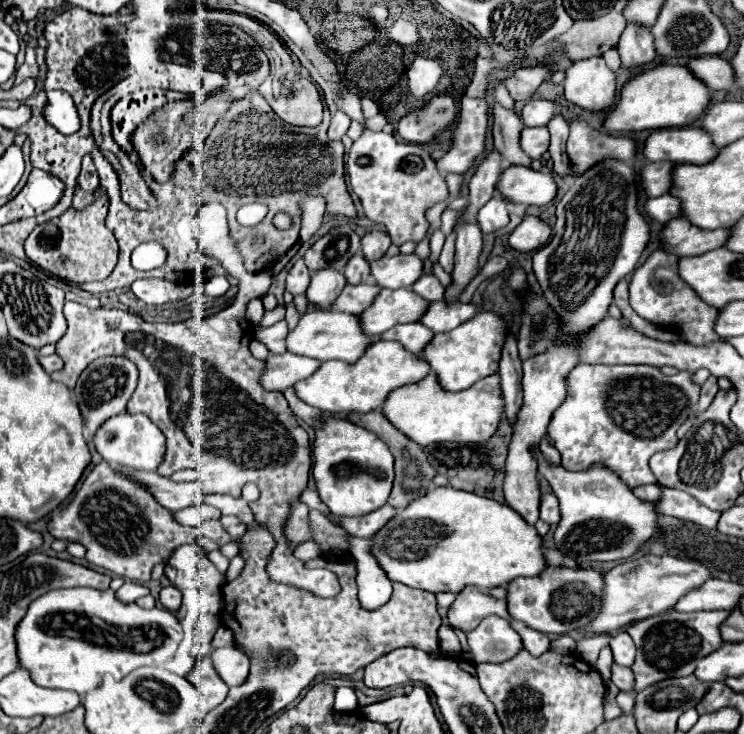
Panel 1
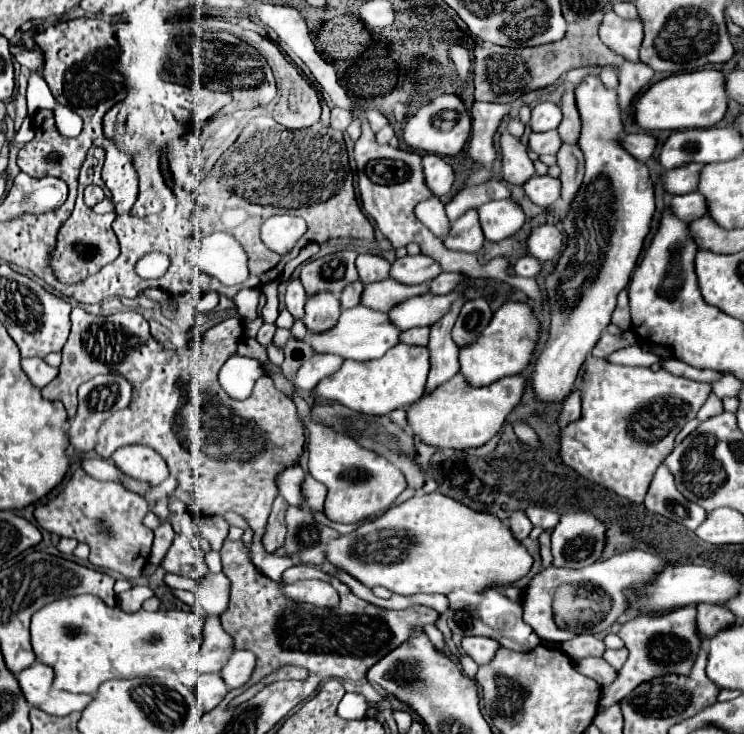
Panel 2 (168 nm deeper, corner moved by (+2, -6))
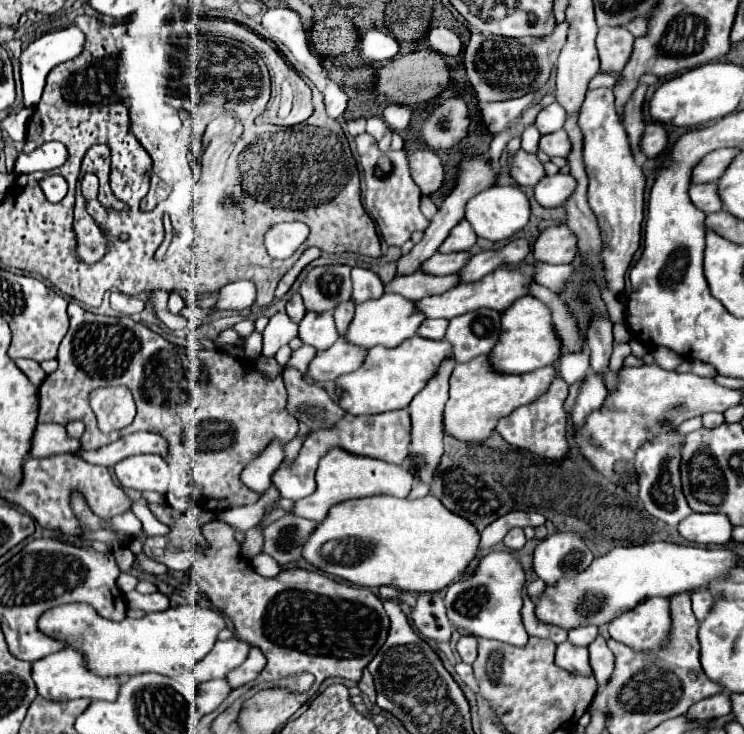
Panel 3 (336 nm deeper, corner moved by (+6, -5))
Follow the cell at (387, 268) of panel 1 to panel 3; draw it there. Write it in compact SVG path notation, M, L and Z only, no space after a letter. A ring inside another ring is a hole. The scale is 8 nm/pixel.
M454 252L454 254L434 254L426 262L422 262L420 270L432 276L444 276L444 274L454 274L454 270L462 268L462 262L470 258L468 252Z

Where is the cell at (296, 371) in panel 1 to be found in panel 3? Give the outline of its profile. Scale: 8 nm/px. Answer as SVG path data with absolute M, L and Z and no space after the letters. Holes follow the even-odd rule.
M334 342L328 350L318 350L316 358L310 362L306 376L314 382L336 380L340 374L352 372L362 364L366 350L358 350L358 346L350 346L348 342Z

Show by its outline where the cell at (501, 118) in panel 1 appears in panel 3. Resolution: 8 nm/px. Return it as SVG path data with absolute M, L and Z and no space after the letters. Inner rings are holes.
M518 150L508 158L510 166L510 176L518 186L534 186L538 184L540 178L544 178L544 168L542 162L524 150Z

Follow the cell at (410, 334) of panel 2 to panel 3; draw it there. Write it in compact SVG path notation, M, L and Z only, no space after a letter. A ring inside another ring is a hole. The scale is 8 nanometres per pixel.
M424 320L416 334L428 340L442 340L446 334L446 320Z

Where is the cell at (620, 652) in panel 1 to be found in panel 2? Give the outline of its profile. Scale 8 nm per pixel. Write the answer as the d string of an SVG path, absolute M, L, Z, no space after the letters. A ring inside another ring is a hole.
M624 647L624 649L616 649L616 651L614 651L614 649L606 649L602 657L618 671L618 669L624 665L624 661L628 659L628 649L626 649L626 647Z

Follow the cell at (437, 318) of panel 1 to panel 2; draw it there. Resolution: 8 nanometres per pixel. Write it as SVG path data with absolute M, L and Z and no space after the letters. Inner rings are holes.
M486 299L464 303L456 319L456 325L452 329L452 339L456 341L456 345L464 347L464 345L470 345L474 339L478 339L478 335L488 327L492 315L494 313Z

